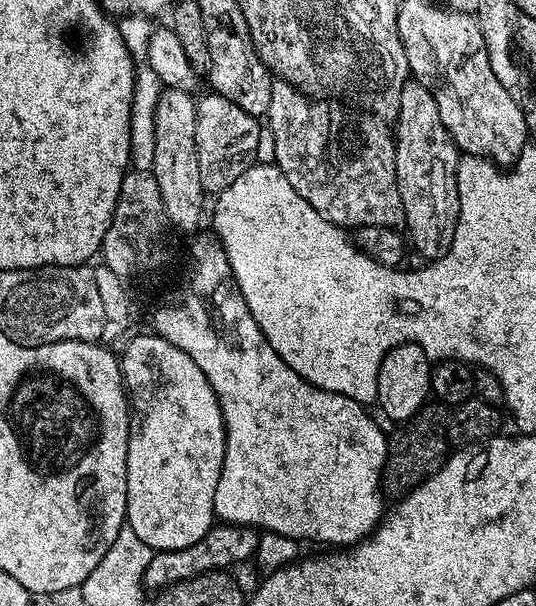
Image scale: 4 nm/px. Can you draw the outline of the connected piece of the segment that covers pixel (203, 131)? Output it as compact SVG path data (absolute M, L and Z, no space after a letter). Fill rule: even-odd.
M217 93L209 94L197 102L195 146L198 148L202 187L207 194L218 195L255 162L253 153L260 145L262 125L236 103Z

